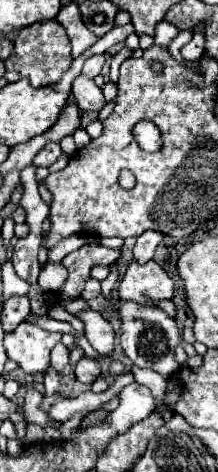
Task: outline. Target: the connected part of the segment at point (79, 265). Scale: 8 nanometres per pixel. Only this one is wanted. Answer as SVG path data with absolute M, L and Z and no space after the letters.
M82 245L78 251L64 257L62 265L68 269L68 281L64 283L64 295L76 297L82 293L84 283L90 279L94 265L112 265L120 259L120 251L112 251L102 245Z

